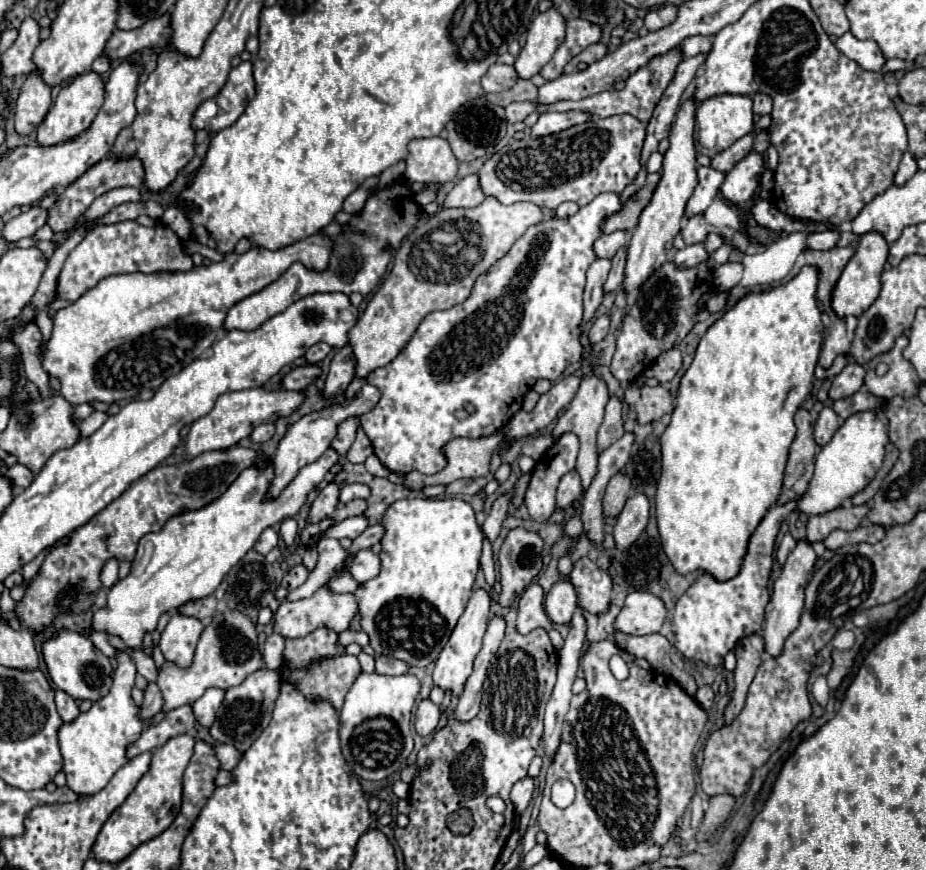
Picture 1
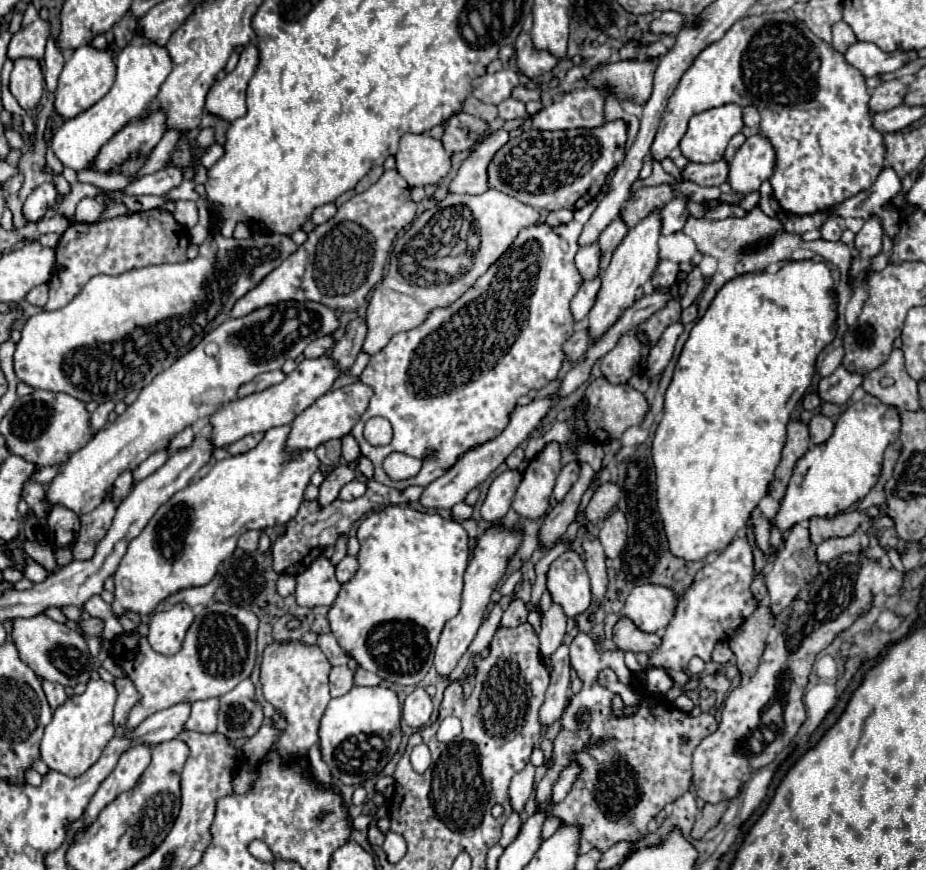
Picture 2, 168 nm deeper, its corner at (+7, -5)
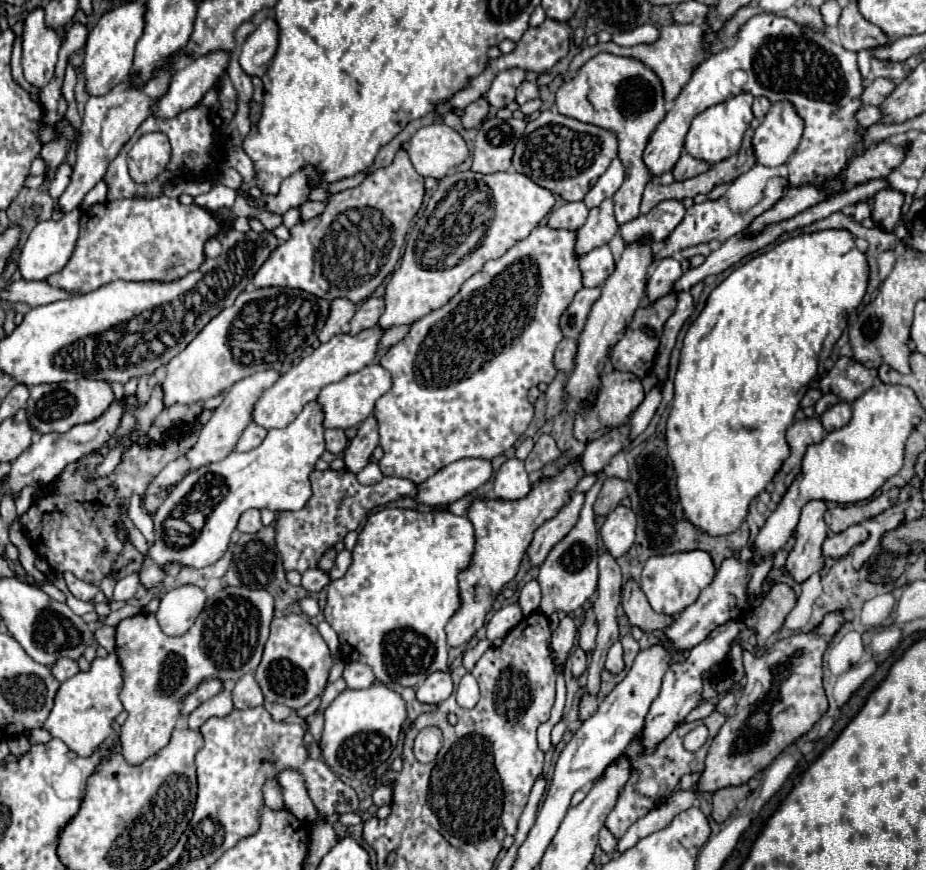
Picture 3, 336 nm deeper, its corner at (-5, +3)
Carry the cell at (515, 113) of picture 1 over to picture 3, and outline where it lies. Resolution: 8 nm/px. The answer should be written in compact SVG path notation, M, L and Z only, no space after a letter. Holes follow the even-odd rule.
M524 80L520 86L518 86L518 92L516 92L516 102L518 104L524 104L528 100L534 100L538 98L538 86L534 82L528 82Z

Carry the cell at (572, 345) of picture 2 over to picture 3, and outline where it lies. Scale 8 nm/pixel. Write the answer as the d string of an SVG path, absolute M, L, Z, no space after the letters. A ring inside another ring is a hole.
M562 340L554 352L554 368L558 368L558 372L570 374L574 368L574 356L576 356L576 340Z

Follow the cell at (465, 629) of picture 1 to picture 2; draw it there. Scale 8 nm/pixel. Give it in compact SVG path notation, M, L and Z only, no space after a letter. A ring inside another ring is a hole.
M492 526L488 532L484 532L478 538L476 550L474 550L474 554L472 554L472 558L468 562L468 570L464 574L462 608L452 620L446 622L446 626L442 630L442 636L440 636L440 642L438 642L438 648L436 648L434 666L436 666L436 672L442 678L456 668L458 660L464 656L464 652L468 650L470 642L474 640L480 624L484 622L484 616L486 616L486 610L488 610L488 604L490 604L490 596L492 596L498 580L502 578L510 556L518 550L520 540L522 540L522 536L518 532L508 532L504 526Z

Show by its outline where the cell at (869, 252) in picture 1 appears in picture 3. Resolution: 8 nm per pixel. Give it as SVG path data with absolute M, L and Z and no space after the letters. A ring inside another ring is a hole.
M884 188L884 190L876 192L874 204L872 204L872 220L880 228L890 232L900 220L902 204L904 204L904 194L894 188Z

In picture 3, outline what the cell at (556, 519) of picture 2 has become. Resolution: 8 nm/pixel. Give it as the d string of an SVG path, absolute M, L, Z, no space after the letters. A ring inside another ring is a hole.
M576 492L568 506L564 506L554 518L546 520L534 532L534 538L532 538L532 542L528 546L528 552L526 552L526 558L528 558L530 566L540 566L542 560L546 558L546 554L550 552L550 548L554 544L558 544L570 532L570 528L574 528L578 516L580 516L582 504L584 504L584 494Z

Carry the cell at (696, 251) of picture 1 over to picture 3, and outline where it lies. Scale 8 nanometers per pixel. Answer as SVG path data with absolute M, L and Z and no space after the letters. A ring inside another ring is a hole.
M664 258L656 262L652 274L648 274L648 284L646 284L646 296L650 302L674 294L674 282L682 276L680 262L674 258Z

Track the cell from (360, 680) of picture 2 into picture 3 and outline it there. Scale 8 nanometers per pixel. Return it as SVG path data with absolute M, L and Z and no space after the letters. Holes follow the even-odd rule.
M348 662L344 668L342 678L346 680L346 686L350 690L360 690L360 688L368 688L370 684L374 684L374 674L372 668L362 664L362 662Z

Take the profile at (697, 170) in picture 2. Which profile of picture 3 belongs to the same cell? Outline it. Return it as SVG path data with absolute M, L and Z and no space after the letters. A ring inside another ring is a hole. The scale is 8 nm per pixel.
M682 154L682 156L680 156L680 160L676 162L676 166L674 166L672 174L674 174L674 178L680 182L680 180L686 180L686 178L694 178L694 176L698 176L698 174L706 172L708 168L710 168L710 166L708 166L706 162L696 160L696 158L688 156L688 154Z

